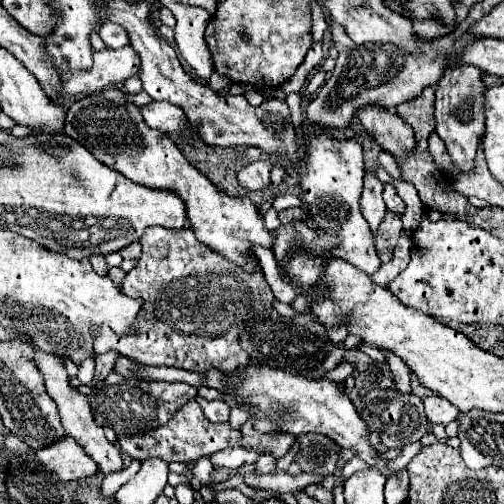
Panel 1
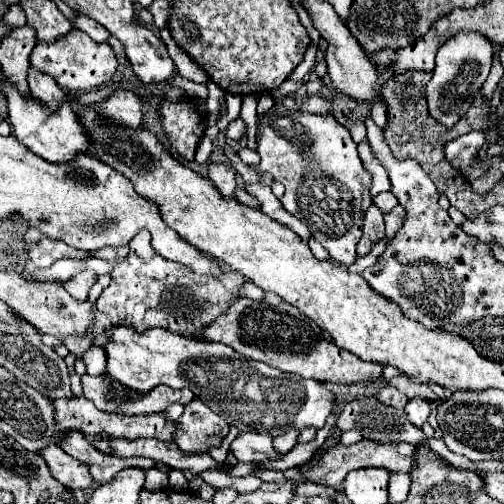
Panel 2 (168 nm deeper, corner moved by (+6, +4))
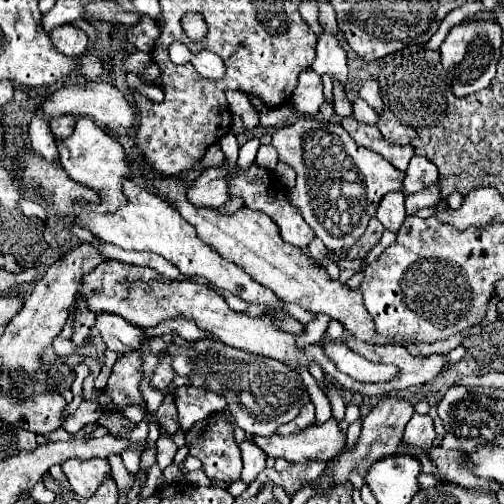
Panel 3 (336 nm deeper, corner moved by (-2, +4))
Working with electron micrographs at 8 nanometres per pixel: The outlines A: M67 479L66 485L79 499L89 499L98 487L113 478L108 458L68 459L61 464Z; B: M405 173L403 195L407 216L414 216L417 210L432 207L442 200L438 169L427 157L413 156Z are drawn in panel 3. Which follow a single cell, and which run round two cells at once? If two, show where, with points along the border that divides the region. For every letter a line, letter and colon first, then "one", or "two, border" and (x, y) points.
A: one
B: two, border (437, 182), (421, 189), (405, 195)

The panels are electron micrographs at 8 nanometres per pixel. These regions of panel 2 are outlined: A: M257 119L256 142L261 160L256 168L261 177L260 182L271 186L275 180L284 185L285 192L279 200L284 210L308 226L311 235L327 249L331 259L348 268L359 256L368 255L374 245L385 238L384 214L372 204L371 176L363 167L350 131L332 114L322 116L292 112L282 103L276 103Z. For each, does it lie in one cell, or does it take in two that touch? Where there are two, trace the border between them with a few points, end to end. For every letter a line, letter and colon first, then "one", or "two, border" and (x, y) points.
A: two, border (371, 203), (363, 214), (362, 233), (356, 246), (356, 251), (359, 255)

